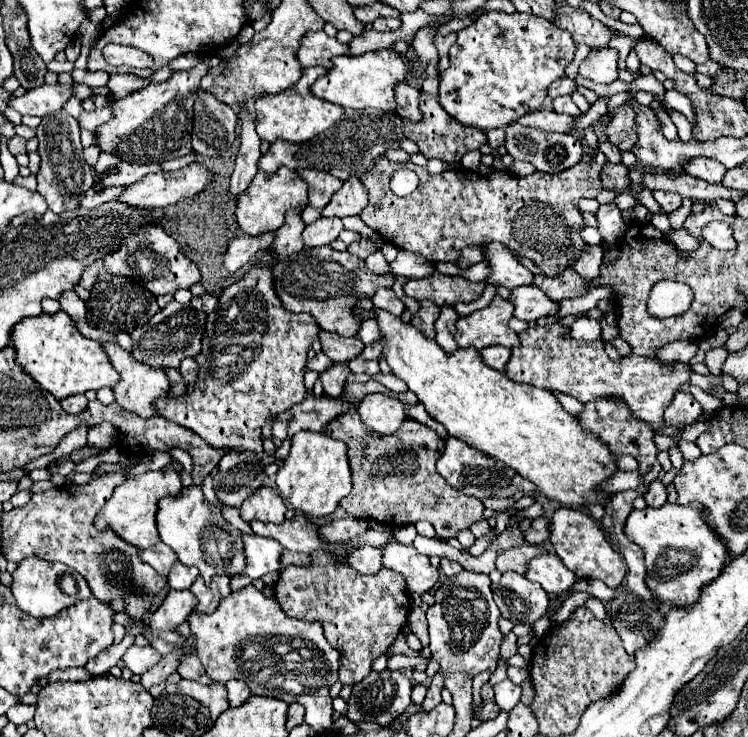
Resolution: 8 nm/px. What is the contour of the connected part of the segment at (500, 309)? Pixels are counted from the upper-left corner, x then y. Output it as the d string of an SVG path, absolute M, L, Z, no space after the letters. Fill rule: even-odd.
M495 296L487 308L481 308L481 310L465 316L465 318L459 318L455 342L459 344L459 348L477 348L477 350L481 350L485 346L493 346L493 344L501 344L505 348L517 348L519 338L507 324L513 316L513 308L515 306L509 300Z

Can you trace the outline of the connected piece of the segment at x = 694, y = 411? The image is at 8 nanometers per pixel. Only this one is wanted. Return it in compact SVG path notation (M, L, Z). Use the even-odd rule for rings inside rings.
M679 390L677 396L673 396L671 404L665 408L665 422L679 428L685 424L693 424L701 416L701 404L685 390Z

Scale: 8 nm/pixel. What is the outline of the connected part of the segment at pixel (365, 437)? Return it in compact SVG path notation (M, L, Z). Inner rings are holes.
M353 410L333 420L325 434L343 440L349 446L353 490L341 500L341 506L349 516L377 520L389 528L427 520L435 526L439 538L457 538L461 530L483 520L483 502L449 488L449 484L437 474L435 460L441 454L443 440L425 424L407 418L397 434L379 436L369 430L361 422L359 412Z

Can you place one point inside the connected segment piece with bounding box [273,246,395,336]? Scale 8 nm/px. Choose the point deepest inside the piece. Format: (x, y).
(327, 284)

